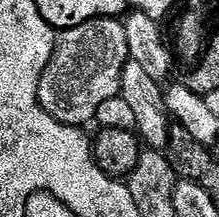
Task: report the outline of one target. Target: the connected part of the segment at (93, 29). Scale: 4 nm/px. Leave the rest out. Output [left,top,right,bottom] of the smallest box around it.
[38,18,130,128]

